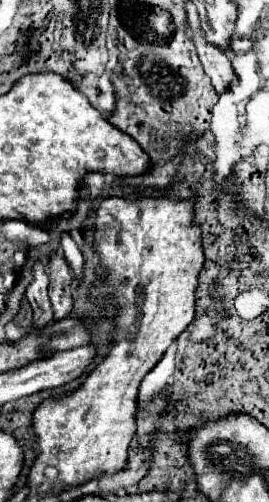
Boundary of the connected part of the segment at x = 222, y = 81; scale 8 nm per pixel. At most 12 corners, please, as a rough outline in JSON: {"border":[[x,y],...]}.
{"border":[[188,26],[204,72],[218,94],[234,80],[228,56]]}

